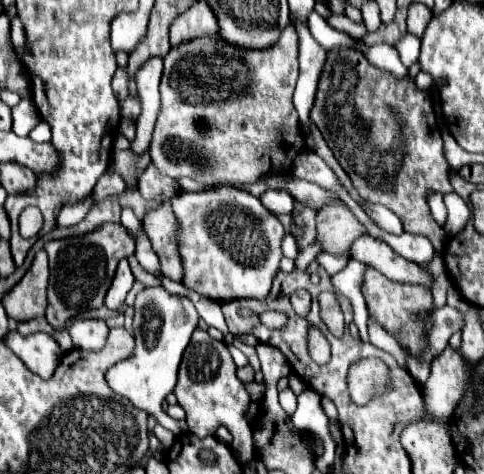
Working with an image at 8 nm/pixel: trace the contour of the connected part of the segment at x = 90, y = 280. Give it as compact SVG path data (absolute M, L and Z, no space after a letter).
M102 224L98 230L84 236L46 242L44 250L50 258L46 320L54 330L64 330L72 316L104 304L118 262L134 254L134 240L120 224Z

